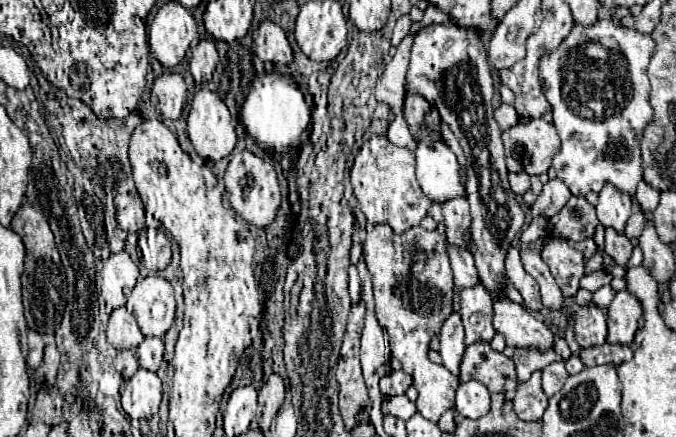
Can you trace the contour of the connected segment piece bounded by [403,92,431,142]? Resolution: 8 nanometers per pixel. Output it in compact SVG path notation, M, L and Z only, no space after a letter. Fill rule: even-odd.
M407 94L405 96L405 106L403 106L403 114L405 114L405 120L409 124L409 130L415 138L415 142L419 140L419 128L423 124L423 118L427 114L427 110L431 110L431 104L419 96L419 94Z

